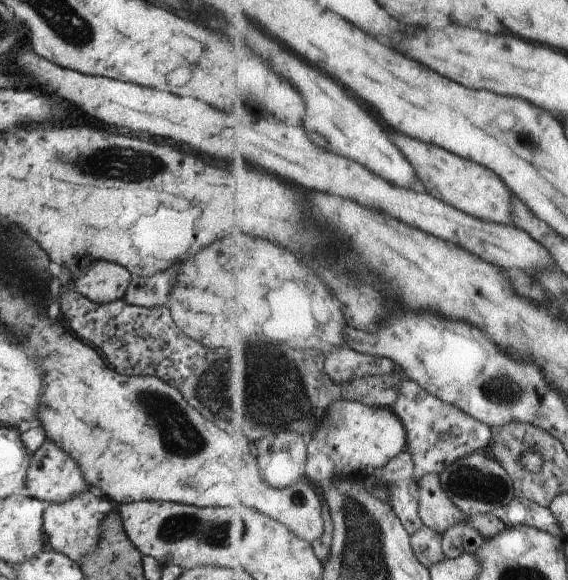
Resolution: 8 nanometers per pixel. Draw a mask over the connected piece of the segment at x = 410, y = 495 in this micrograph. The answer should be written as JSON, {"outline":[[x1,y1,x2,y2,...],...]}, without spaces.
{"outline":[[408,449,402,450,402,453,378,469,376,473,391,487,392,506,411,534,418,533,425,526,425,521,420,515,421,485,420,480,415,478,415,469,413,453]]}

